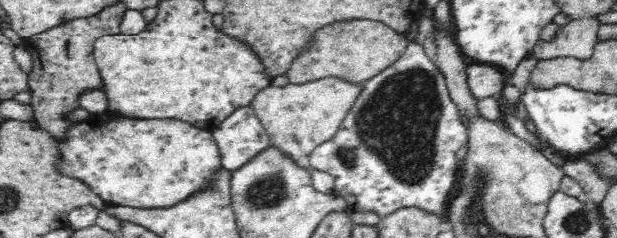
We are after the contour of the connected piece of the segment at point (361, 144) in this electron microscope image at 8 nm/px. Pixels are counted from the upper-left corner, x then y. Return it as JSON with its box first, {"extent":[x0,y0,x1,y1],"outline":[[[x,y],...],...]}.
{"extent":[310,23,468,219],"outline":[[[412,23],[404,33],[404,39],[408,39],[408,47],[398,63],[390,65],[388,69],[384,69],[384,73],[378,73],[374,79],[368,79],[362,85],[362,91],[344,117],[338,133],[310,153],[310,167],[334,177],[334,191],[338,197],[346,199],[348,209],[374,211],[382,219],[404,207],[414,207],[430,215],[448,219],[448,207],[456,195],[458,177],[462,171],[458,151],[468,141],[468,129],[460,121],[460,111],[450,97],[446,77],[444,73],[440,73],[440,69],[436,69],[434,63],[428,61],[422,45],[412,41],[416,33],[418,23]]]}

